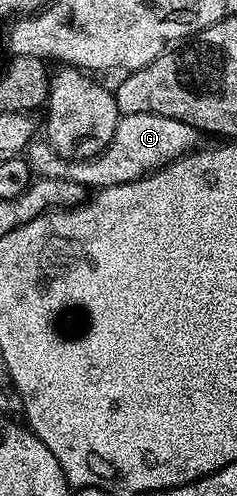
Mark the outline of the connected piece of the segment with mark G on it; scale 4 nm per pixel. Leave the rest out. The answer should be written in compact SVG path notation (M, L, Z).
M135 112L121 115L119 124L115 124L115 134L111 136L111 142L94 158L63 160L47 140L34 140L29 144L27 161L34 175L42 178L66 178L83 184L86 188L104 188L127 184L131 180L139 180L146 174L163 169L168 162L198 149L197 138L199 132L191 124L183 124L183 120Z

